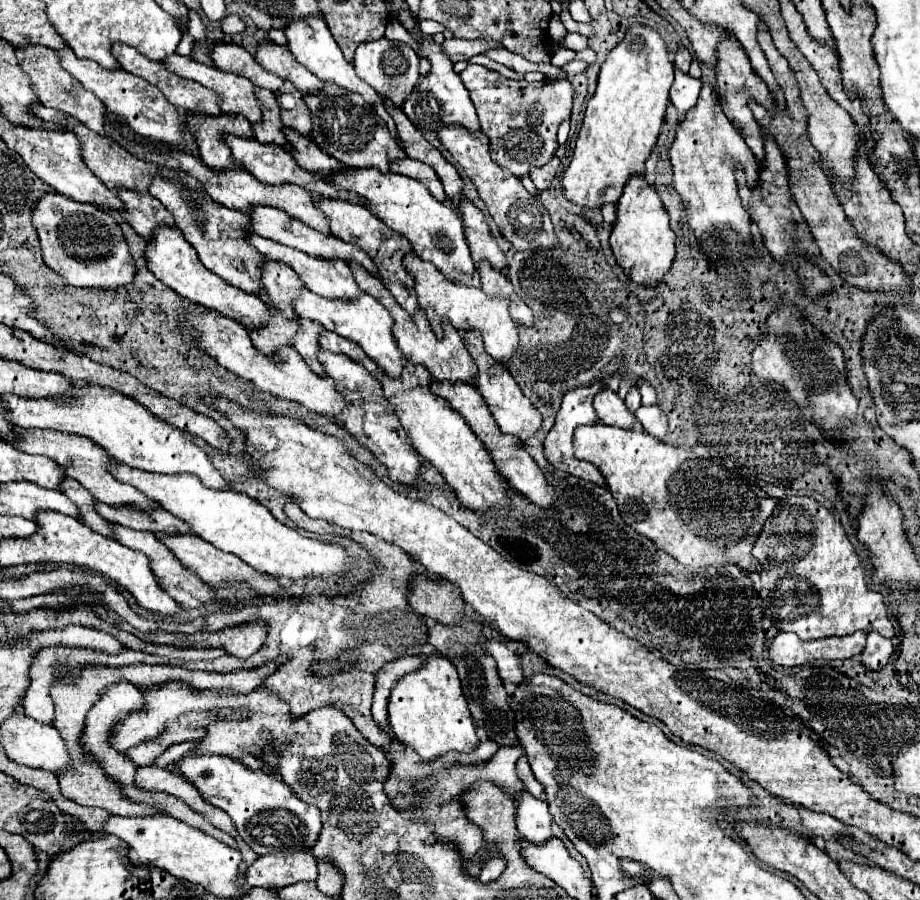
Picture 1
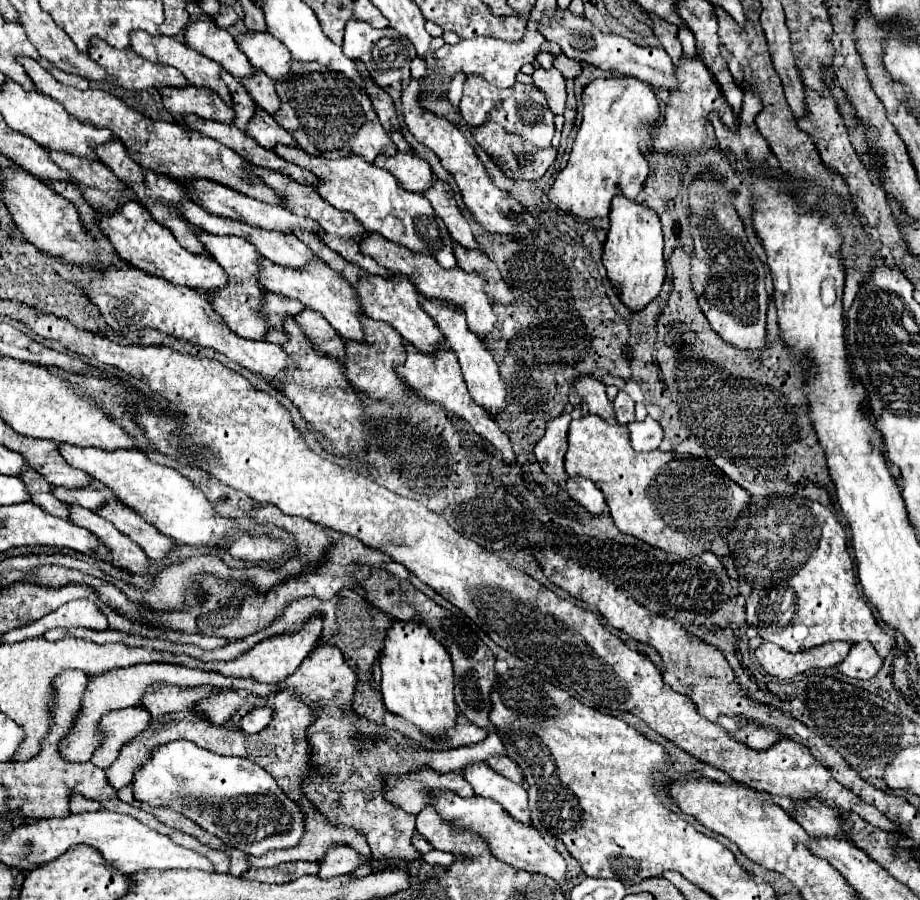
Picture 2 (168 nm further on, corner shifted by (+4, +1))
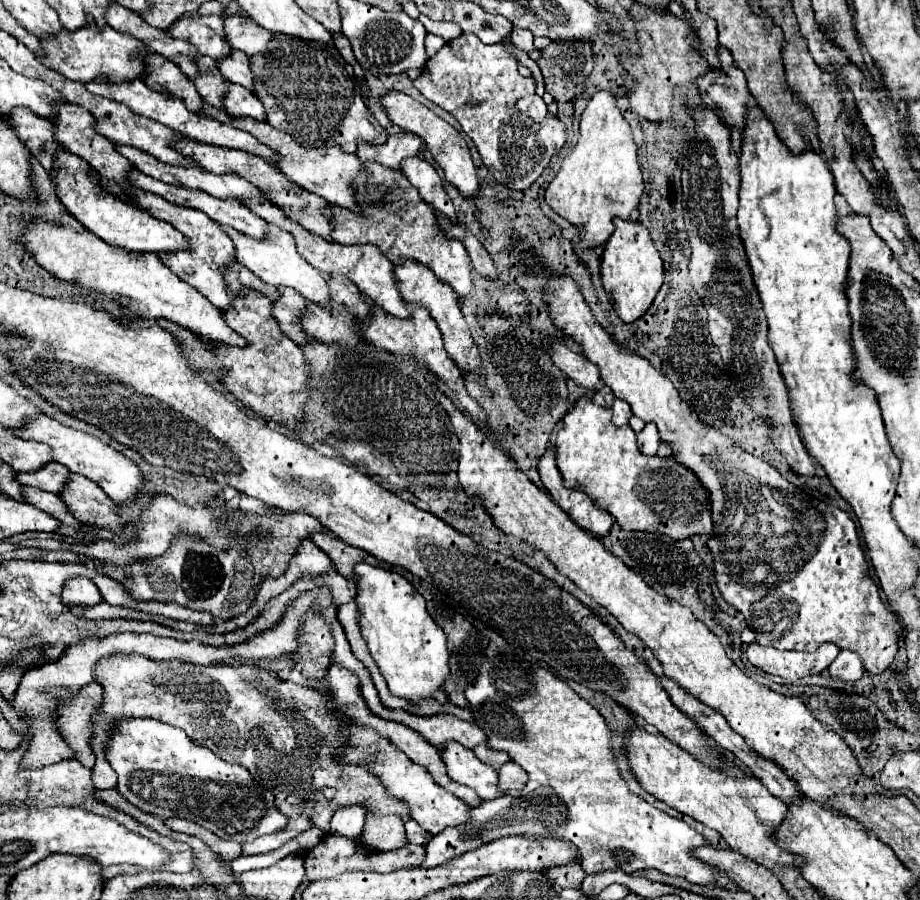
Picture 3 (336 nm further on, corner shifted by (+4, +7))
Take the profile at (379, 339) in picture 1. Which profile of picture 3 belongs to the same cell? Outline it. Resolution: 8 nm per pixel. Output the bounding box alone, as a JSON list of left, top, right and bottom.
[222,224,328,308]

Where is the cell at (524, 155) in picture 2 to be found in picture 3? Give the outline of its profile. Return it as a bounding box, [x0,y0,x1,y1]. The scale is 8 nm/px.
[414,34,566,190]

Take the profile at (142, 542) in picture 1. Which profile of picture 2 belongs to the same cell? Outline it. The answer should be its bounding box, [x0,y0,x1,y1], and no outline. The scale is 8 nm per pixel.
[70,506,152,576]

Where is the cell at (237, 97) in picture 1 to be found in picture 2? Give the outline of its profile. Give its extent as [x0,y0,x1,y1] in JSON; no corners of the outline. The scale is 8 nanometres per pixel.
[132,30,232,106]

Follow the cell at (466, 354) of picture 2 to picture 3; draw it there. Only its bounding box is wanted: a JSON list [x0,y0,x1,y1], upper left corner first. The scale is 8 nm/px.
[394,260,480,372]

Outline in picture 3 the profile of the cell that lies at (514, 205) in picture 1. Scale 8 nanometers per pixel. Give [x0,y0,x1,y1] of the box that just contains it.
[380,90,478,196]

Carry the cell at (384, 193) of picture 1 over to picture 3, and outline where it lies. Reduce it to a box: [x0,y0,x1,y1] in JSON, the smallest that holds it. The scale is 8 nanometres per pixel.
[200,102,364,210]

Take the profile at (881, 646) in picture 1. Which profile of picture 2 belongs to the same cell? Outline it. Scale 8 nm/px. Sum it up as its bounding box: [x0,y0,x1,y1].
[838,642,882,680]

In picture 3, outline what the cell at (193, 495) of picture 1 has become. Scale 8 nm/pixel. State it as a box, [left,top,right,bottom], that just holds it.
[12,414,144,504]

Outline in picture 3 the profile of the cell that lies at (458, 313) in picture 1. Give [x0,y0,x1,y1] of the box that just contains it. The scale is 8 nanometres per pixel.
[330,162,472,296]

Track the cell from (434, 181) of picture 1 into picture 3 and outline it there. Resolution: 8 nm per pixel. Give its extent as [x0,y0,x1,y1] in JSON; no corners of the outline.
[358,132,420,170]

